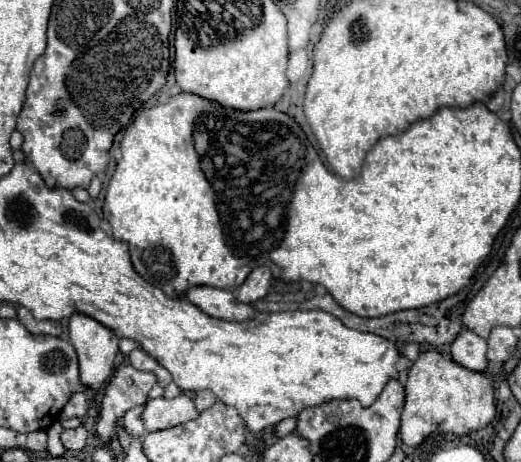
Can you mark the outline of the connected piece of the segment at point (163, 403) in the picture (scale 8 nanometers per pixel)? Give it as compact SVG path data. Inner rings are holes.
M181 393L175 399L149 399L147 407L141 415L147 431L161 431L169 429L181 423L187 423L191 419L197 419L199 411L195 409L193 397Z

